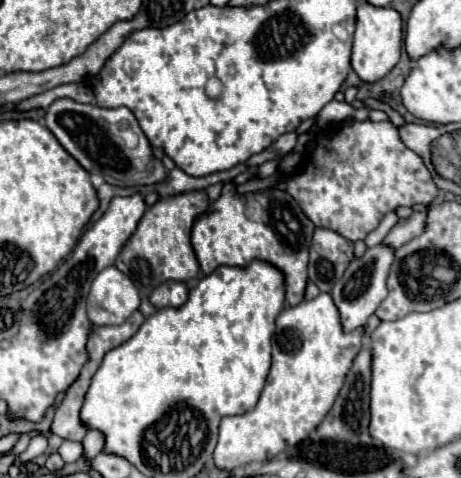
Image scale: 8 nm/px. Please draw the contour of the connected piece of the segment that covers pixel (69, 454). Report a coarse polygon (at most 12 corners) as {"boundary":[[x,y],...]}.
{"boundary":[[63,440],[59,454],[65,462],[83,456],[81,442]]}

